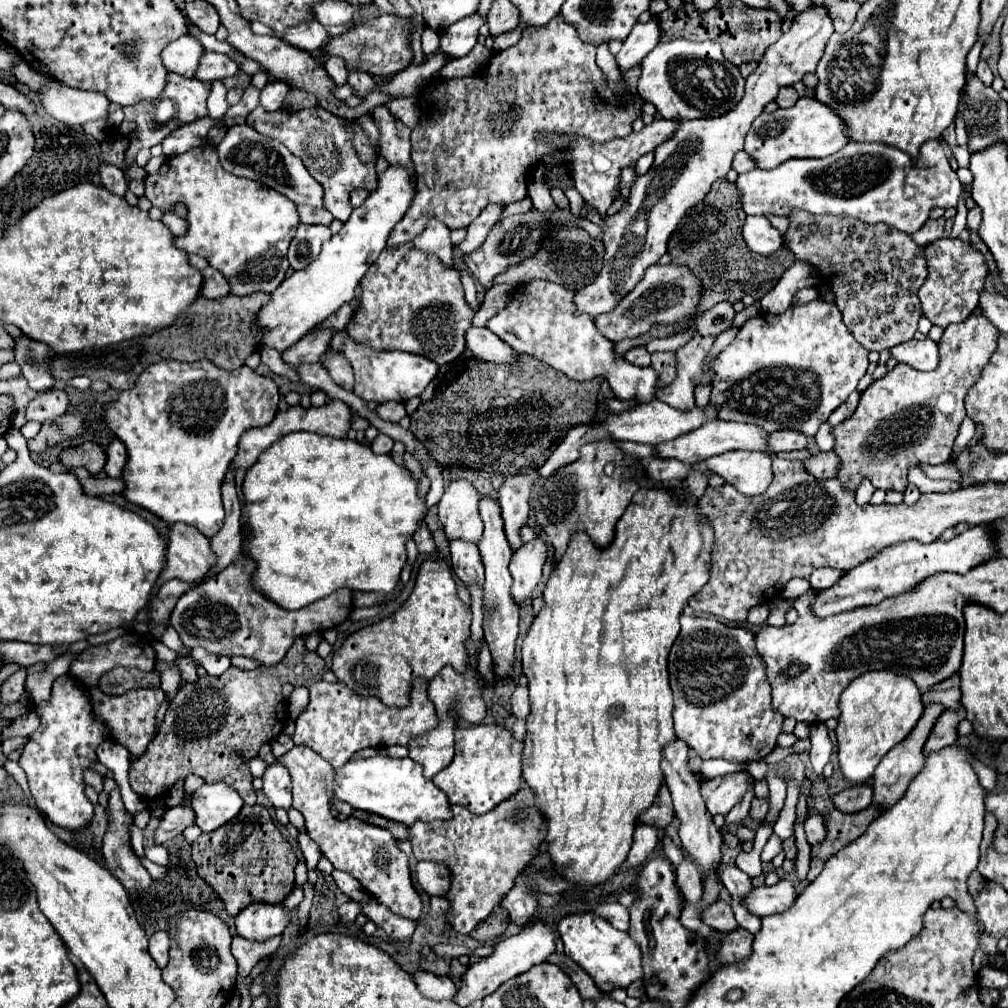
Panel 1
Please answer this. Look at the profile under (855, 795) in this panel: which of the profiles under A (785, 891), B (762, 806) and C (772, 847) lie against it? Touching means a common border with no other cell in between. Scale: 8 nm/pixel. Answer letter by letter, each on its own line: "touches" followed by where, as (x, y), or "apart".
A: apart
B: apart
C: apart

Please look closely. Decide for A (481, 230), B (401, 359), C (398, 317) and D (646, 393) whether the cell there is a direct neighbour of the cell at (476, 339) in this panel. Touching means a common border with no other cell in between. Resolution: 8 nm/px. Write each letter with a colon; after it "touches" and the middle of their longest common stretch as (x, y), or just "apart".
A: apart
B: apart
C: touches (465, 337)
D: touches (502, 339)

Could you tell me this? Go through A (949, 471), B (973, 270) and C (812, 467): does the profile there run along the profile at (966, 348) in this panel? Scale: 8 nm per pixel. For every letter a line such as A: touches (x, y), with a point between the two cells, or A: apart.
A: touches (933, 464)
B: touches (957, 321)
C: touches (839, 461)

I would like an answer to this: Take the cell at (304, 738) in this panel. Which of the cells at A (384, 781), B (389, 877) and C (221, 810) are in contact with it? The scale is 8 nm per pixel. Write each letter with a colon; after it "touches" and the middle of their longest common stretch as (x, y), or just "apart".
A: touches (342, 764)
B: touches (317, 753)
C: apart

